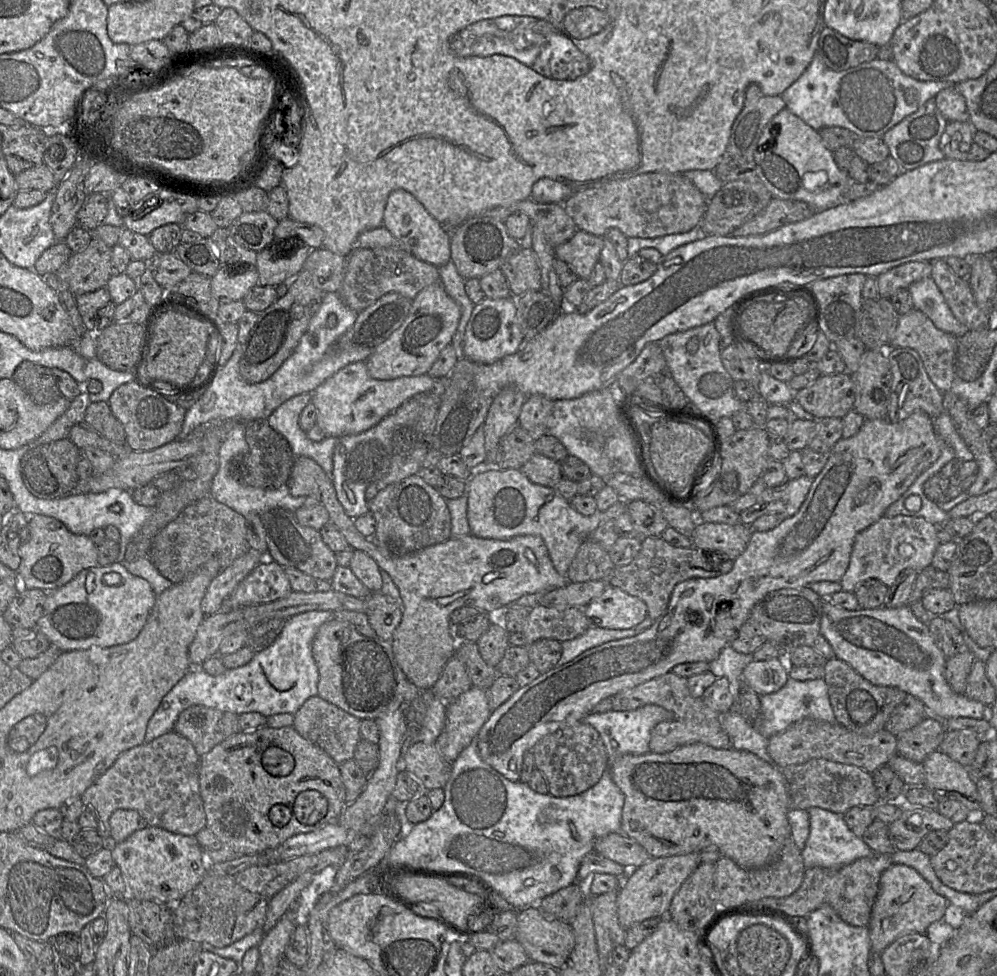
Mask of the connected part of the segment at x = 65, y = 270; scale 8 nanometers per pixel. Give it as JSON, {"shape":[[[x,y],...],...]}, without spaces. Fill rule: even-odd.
{"shape":[[[92,238],[81,252],[72,253],[55,272],[76,296],[106,287],[111,274],[112,247]]]}

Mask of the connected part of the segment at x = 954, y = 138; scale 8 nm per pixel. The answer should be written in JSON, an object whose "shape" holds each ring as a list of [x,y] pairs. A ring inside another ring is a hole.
{"shape":[[[947,121],[939,143],[945,158],[966,160],[975,131],[970,122]]]}

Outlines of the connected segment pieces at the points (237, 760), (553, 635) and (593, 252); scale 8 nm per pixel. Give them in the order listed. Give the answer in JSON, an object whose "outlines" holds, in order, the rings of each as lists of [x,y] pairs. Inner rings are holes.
{"outlines":[[[[263,726],[240,731],[200,757],[200,793],[206,813],[206,828],[234,854],[264,853],[287,839],[337,822],[346,808],[345,787],[339,764],[324,750],[303,738],[293,726]]],[[[538,605],[530,610],[522,634],[529,645],[539,639],[563,642],[582,635],[589,627],[584,608],[557,609]]],[[[578,230],[571,239],[555,248],[555,256],[566,262],[578,279],[588,279],[603,246],[601,236]]]]}

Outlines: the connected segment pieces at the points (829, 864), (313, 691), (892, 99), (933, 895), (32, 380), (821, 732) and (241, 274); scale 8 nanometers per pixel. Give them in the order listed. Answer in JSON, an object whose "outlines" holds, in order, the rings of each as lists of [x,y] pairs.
{"outlines":[[[[818,807],[809,808],[807,811],[810,820],[810,833],[805,847],[801,851],[806,869],[812,867],[839,869],[860,858],[871,857],[876,854],[848,828],[843,814]]],[[[313,610],[290,617],[274,643],[256,652],[244,666],[227,669],[217,676],[201,668],[191,667],[163,697],[150,718],[145,743],[174,731],[180,713],[194,705],[230,711],[237,715],[247,712],[258,712],[266,717],[281,713],[294,715],[308,698],[318,695],[319,671],[313,658],[312,643],[320,626],[334,619],[333,612]]],[[[816,50],[816,54],[806,70],[780,96],[784,99],[787,109],[815,130],[829,126],[839,126],[850,130],[855,138],[882,138],[889,129],[914,113],[927,100],[934,98],[939,91],[952,85],[951,82],[914,79],[904,74],[893,60],[877,58],[843,71],[835,71],[824,64]]],[[[893,863],[880,876],[878,892],[867,925],[871,952],[881,954],[901,936],[925,933],[930,924],[943,917],[949,905],[949,901],[937,894],[915,869]]],[[[30,361],[21,362],[11,377],[39,405],[49,404],[62,394],[51,368]]],[[[804,718],[770,737],[768,753],[773,764],[780,769],[803,764],[811,759],[822,758],[857,766],[871,774],[885,766],[893,756],[897,755],[897,739],[886,730],[878,731],[870,736],[863,736],[852,732],[839,723]]],[[[222,265],[211,277],[211,291],[220,303],[242,300],[248,291],[258,285],[259,275],[255,265],[235,267]]]]}

